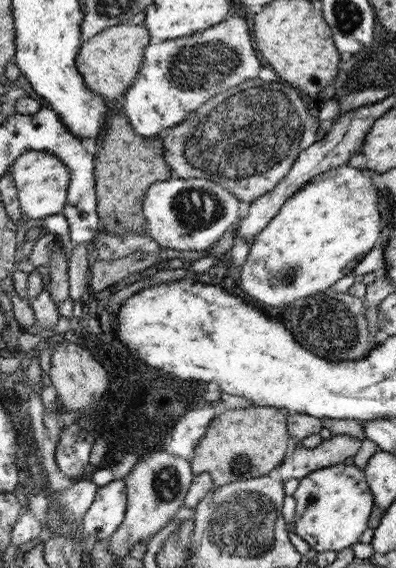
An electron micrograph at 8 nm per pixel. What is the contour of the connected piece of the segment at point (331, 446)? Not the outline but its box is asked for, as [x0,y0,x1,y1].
[275,434,362,482]

